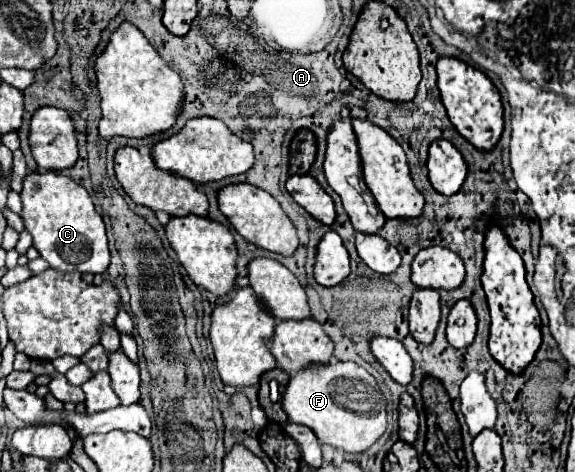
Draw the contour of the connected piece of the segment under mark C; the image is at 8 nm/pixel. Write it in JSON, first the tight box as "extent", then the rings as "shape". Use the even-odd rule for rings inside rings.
{"extent":[21,173,111,275],"shape":[[[29,173],[23,181],[21,201],[21,219],[33,237],[33,247],[53,269],[93,275],[107,271],[111,255],[107,249],[105,223],[95,211],[95,205],[85,187],[61,173]]]}

